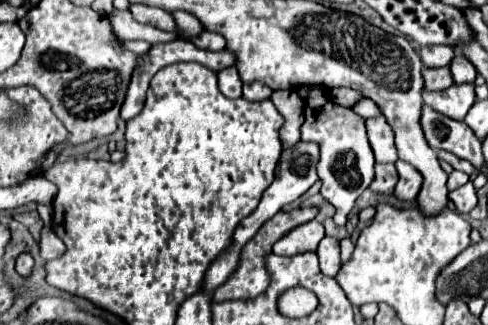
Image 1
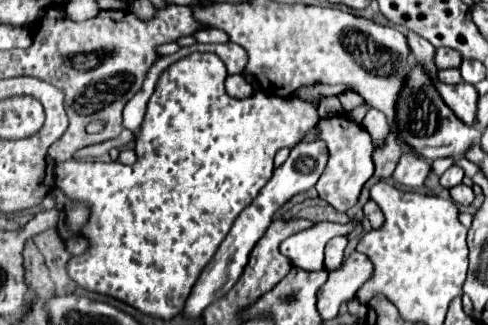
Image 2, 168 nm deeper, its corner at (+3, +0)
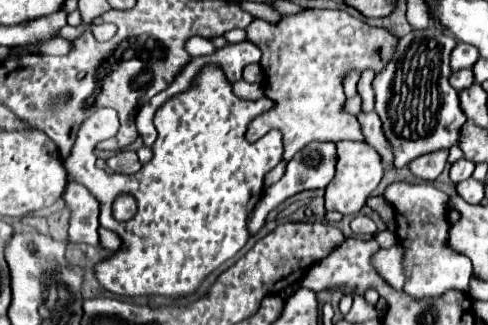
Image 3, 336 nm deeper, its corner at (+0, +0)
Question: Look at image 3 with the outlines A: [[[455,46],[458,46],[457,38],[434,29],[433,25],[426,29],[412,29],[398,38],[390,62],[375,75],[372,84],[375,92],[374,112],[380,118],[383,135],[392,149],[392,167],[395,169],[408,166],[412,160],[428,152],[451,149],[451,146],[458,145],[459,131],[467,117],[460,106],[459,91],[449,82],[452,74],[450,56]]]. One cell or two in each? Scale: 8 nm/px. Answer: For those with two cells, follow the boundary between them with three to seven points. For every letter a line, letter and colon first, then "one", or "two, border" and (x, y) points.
A: one

